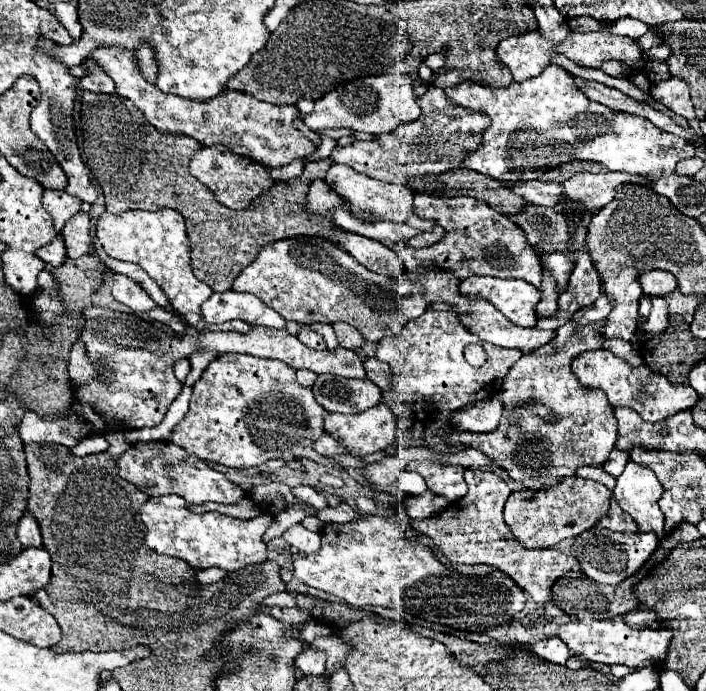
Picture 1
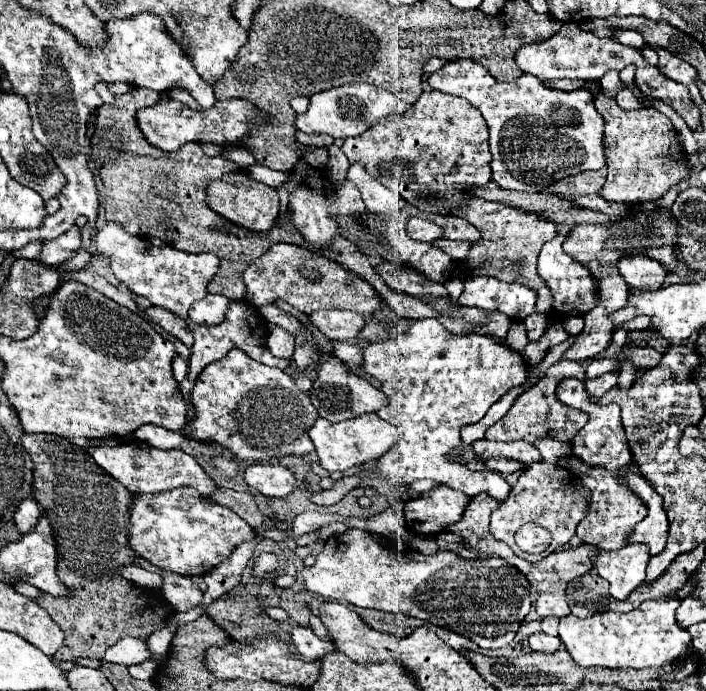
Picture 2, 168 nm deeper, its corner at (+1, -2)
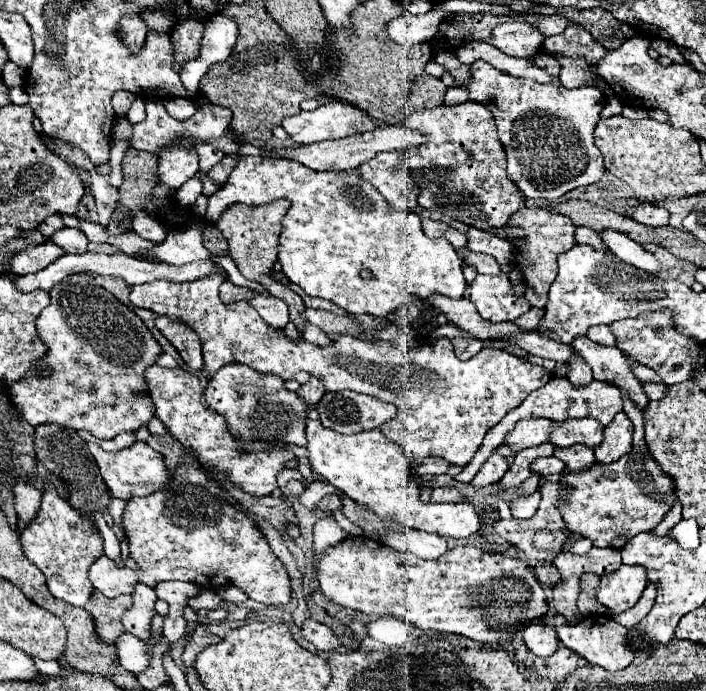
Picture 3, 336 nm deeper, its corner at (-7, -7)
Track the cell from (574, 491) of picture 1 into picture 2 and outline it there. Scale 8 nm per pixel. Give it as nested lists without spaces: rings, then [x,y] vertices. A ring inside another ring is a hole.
[[[535,463],[533,467],[527,467],[523,471],[519,481],[511,489],[509,497],[501,503],[501,507],[497,511],[493,511],[491,533],[497,539],[505,541],[521,559],[527,559],[531,563],[541,561],[543,557],[547,557],[557,547],[569,543],[569,539],[575,535],[575,527],[579,525],[579,521],[589,511],[589,499],[591,499],[591,491],[581,483],[581,479],[573,471],[563,469],[559,465],[553,465],[553,463]],[[525,523],[537,523],[551,533],[553,541],[549,545],[549,549],[545,549],[543,553],[531,555],[531,553],[525,553],[517,547],[515,533]]]

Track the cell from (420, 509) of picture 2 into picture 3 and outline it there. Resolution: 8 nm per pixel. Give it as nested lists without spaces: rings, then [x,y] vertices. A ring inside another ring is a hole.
[[[309,418],[305,434],[311,468],[347,498],[371,510],[373,514],[389,518],[405,530],[425,530],[451,538],[467,538],[479,530],[479,516],[469,502],[421,502],[417,480],[409,472],[405,454],[401,452],[401,448],[397,448],[393,440],[385,438],[381,430],[343,436],[327,430],[319,422],[319,418]]]

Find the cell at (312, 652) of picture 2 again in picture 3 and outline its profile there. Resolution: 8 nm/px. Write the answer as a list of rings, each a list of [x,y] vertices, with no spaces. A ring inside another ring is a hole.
[[[307,618],[303,624],[303,636],[319,650],[319,652],[329,652],[339,648],[339,640],[333,634],[333,630],[313,618]]]

